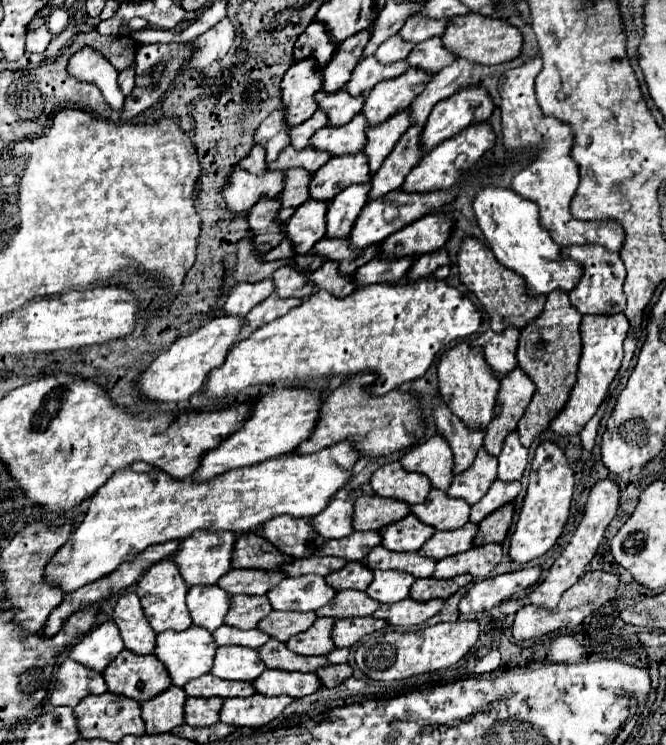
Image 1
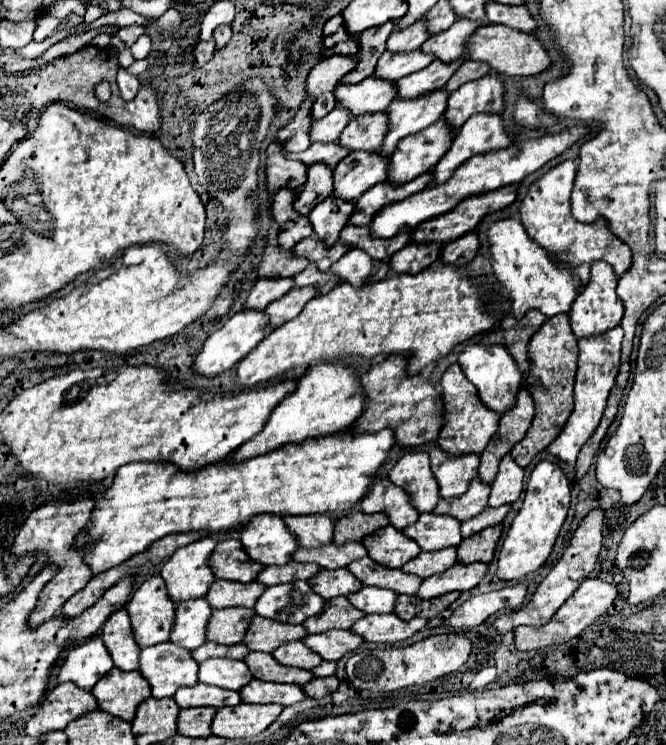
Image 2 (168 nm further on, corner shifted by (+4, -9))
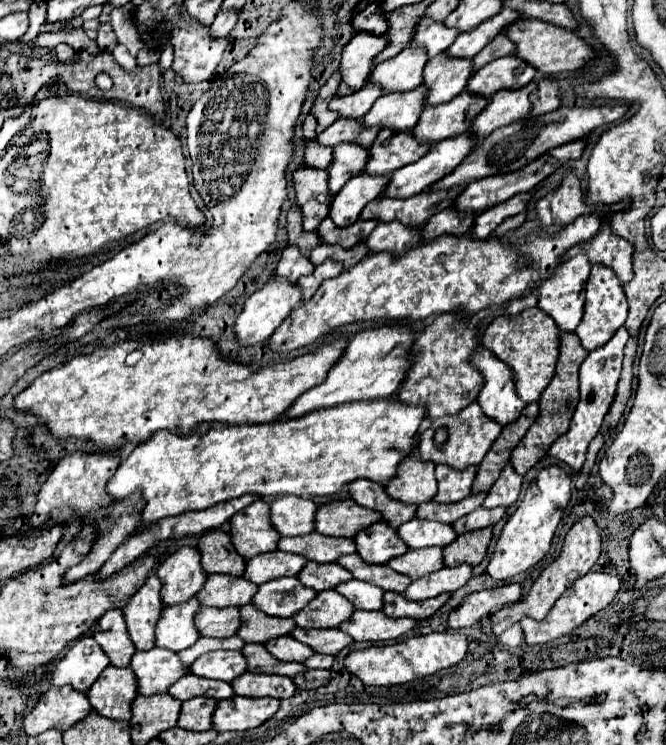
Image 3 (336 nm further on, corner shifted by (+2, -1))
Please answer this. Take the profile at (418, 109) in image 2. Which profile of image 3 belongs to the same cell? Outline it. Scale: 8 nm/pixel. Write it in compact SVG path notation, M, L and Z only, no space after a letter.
M445 53L429 59L423 71L423 87L427 87L423 109L451 101L459 91L465 89L469 77L471 59L449 59Z

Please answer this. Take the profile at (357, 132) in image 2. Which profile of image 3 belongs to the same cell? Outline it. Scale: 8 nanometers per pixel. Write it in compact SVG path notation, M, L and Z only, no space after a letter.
M419 87L405 93L385 93L363 115L361 123L365 129L379 127L395 133L409 133L415 127L415 121L419 121L419 105L423 105L423 89Z

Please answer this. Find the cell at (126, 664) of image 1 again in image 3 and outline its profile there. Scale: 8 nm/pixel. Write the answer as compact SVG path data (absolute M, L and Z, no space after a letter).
M109 665L87 691L89 703L109 719L131 719L131 703L137 697L137 677L131 667Z

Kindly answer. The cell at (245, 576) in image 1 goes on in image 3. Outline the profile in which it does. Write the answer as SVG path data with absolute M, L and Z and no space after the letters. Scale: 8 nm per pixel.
M209 575L205 587L197 593L201 605L207 607L229 607L229 605L247 605L257 593L257 585L253 585L245 577L231 575Z

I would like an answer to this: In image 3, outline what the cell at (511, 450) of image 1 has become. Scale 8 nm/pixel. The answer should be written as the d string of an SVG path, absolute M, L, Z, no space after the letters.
M511 463L505 465L505 469L501 471L499 479L493 483L493 487L489 489L487 493L487 499L483 503L483 507L509 507L513 505L517 499L519 499L519 491L521 491L521 483L523 483L523 477L513 469Z

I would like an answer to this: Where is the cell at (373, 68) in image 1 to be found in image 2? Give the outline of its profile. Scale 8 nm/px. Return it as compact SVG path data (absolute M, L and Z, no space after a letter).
M415 49L413 53L389 53L385 51L377 63L375 77L399 81L401 77L425 69L429 63L433 63L435 57L429 57L427 53L421 53L421 49Z

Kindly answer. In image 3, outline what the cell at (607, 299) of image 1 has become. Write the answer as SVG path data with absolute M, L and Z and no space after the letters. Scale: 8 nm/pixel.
M599 263L593 265L587 287L585 287L585 313L583 313L581 323L575 329L575 333L581 339L581 345L587 351L591 351L607 343L613 337L613 333L625 323L625 319L627 319L627 297L623 293L621 281L615 277L613 269L599 265Z

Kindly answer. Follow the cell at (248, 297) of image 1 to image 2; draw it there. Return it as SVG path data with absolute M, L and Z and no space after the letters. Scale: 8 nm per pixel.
M259 277L257 283L253 285L245 307L249 309L257 309L263 311L269 303L273 303L275 299L283 297L287 291L293 289L293 279L269 279L269 277Z

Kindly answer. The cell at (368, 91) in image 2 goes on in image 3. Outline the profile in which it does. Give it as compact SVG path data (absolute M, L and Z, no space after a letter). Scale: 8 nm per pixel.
M403 49L393 59L379 63L375 71L369 73L367 83L381 87L383 93L411 91L423 81L423 65L427 63L427 53L423 49Z

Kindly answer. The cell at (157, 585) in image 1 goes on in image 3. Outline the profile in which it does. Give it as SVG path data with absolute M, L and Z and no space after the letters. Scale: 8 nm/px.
M149 575L145 585L123 607L131 641L139 651L147 651L155 645L155 625L163 609L161 581L157 575Z

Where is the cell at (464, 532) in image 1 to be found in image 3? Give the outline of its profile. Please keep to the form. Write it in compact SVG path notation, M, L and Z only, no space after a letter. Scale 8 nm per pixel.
M409 549L405 555L395 557L387 565L397 573L409 575L411 579L419 579L445 567L443 549Z

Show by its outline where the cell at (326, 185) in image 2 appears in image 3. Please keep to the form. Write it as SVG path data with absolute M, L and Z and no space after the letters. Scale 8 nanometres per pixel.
M335 145L333 147L333 163L329 165L329 191L331 195L339 193L339 189L363 169L363 157L367 157L367 149L361 145Z

